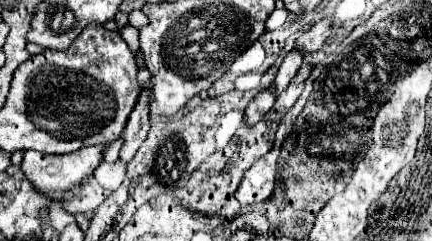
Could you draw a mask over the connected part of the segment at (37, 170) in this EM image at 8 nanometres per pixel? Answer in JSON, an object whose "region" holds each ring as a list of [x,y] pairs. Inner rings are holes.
{"region":[[[82,147],[74,153],[66,153],[66,155],[44,155],[38,151],[26,151],[24,153],[24,161],[22,161],[22,173],[38,187],[46,193],[46,197],[54,197],[56,193],[64,193],[64,197],[68,195],[68,189],[78,187],[84,177],[92,175],[94,169],[98,167],[98,163],[102,161],[102,151],[104,147]]]}

